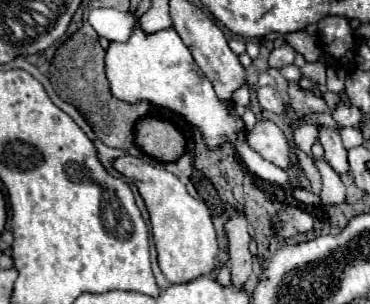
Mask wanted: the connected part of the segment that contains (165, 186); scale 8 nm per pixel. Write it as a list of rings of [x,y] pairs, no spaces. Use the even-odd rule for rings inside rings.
[[[126,155],[116,159],[114,167],[138,187],[146,203],[158,253],[158,265],[170,283],[188,283],[220,267],[216,229],[212,225],[210,209],[202,199],[188,195],[184,183],[174,173],[146,159]]]

